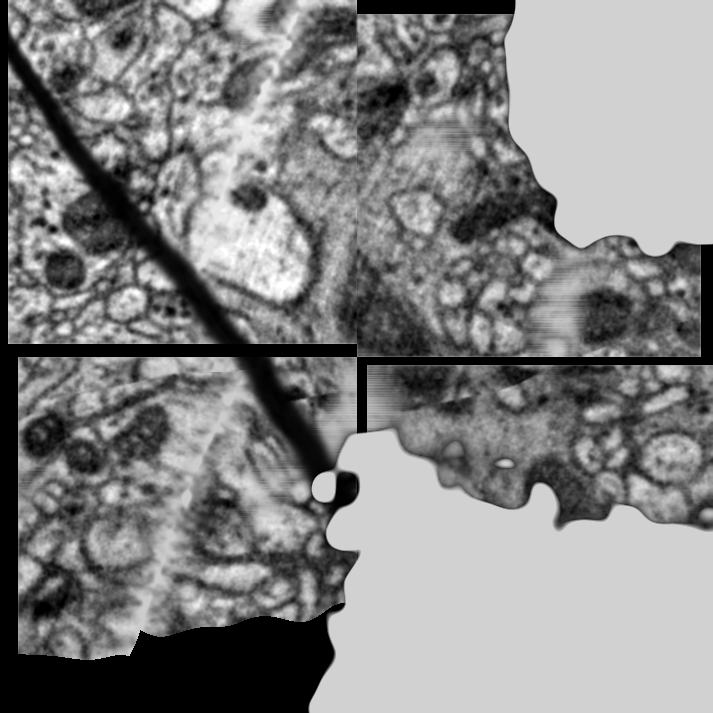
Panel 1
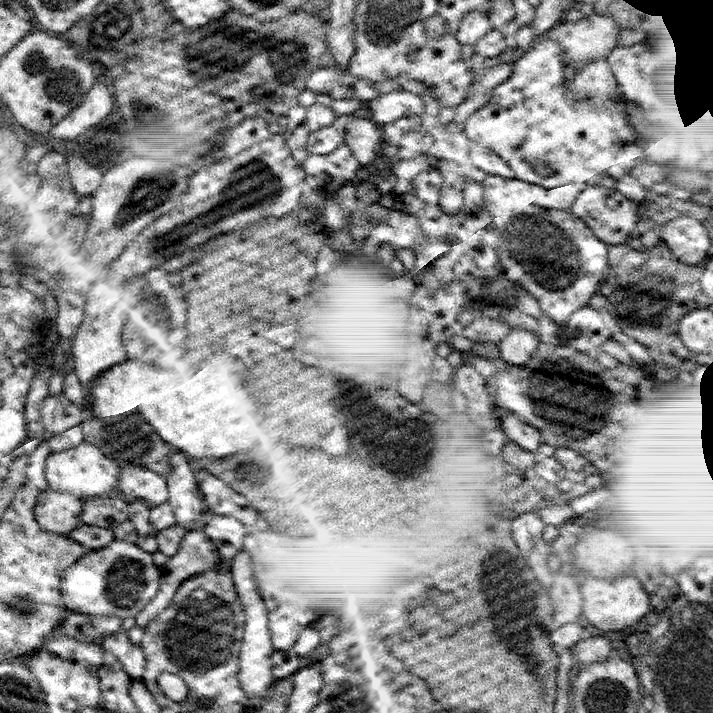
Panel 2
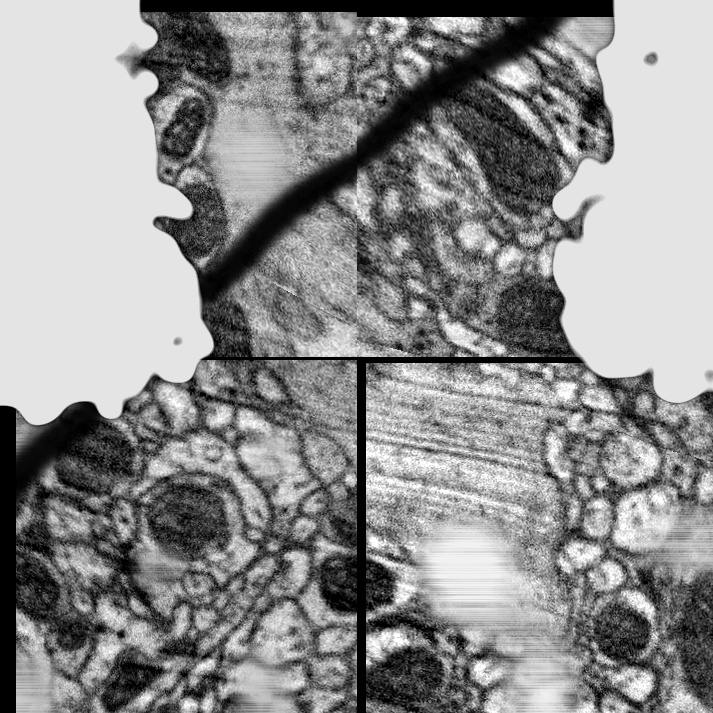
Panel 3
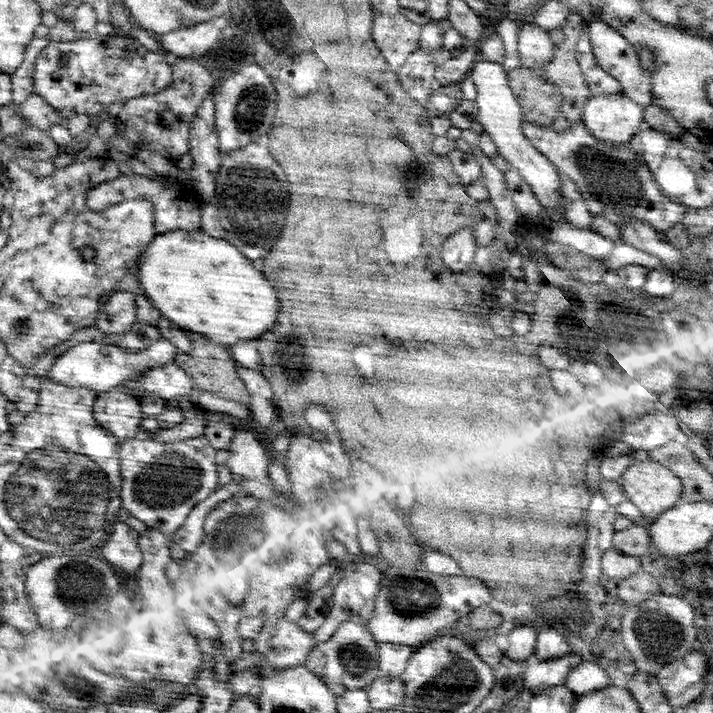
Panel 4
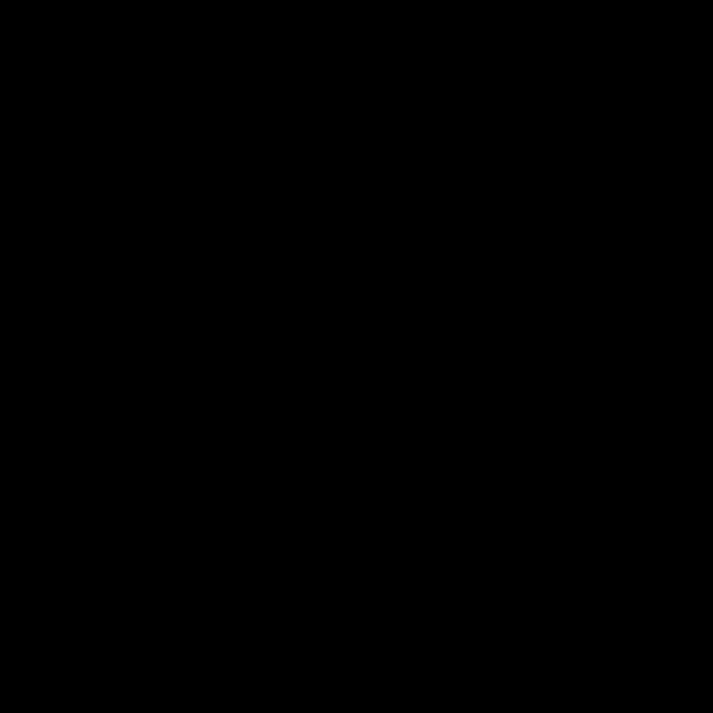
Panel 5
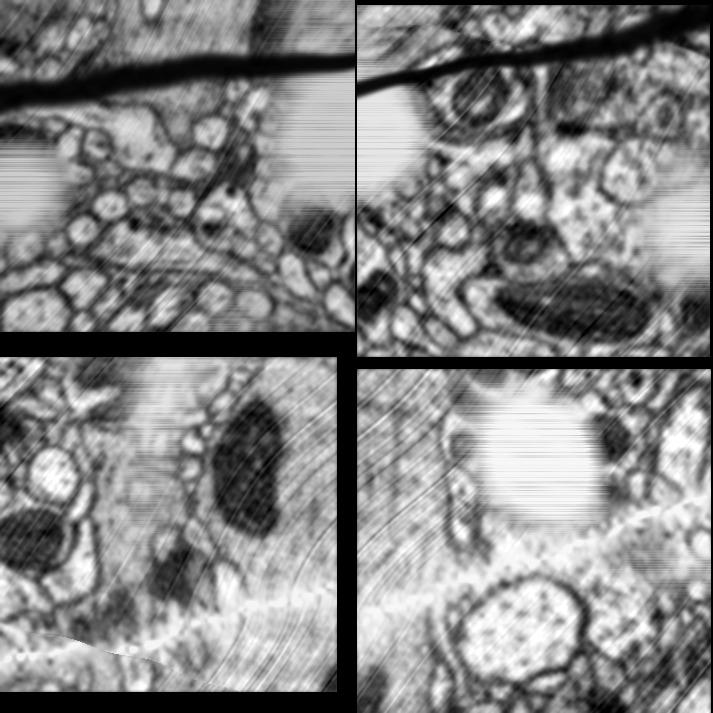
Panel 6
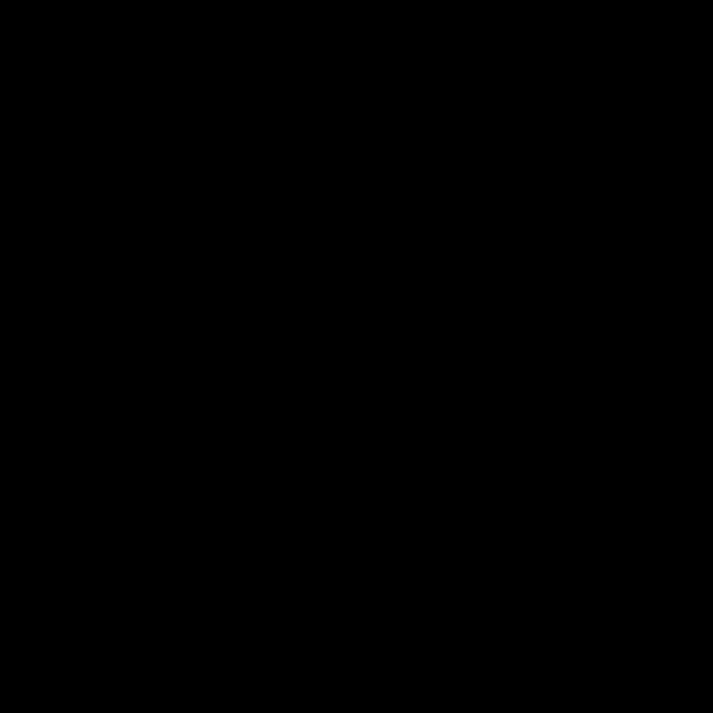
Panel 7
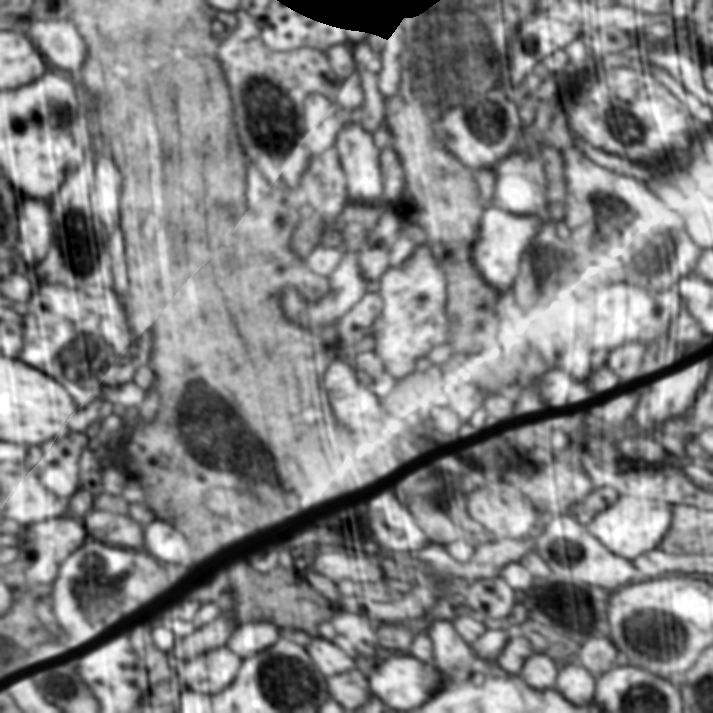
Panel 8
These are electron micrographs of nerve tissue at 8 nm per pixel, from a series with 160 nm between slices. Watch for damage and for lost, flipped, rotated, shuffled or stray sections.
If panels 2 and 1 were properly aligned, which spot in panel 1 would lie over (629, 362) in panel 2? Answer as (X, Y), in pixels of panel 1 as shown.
(674, 291)

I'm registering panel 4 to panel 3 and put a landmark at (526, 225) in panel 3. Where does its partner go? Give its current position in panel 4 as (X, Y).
(612, 231)

